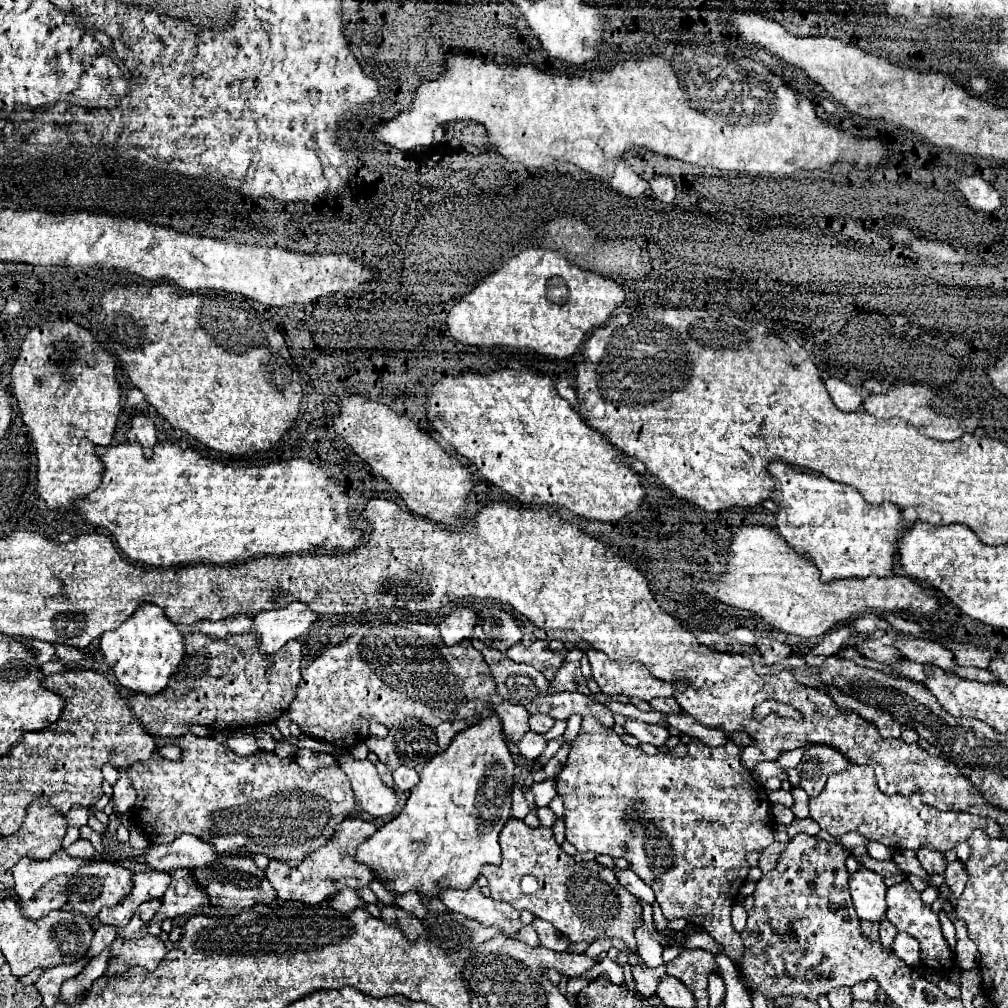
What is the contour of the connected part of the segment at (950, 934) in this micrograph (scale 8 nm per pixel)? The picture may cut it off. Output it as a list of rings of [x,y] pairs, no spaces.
[[[942,910],[942,912],[938,912],[938,918],[940,918],[940,924],[942,924],[942,932],[944,932],[944,938],[948,940],[948,944],[950,944],[950,948],[954,948],[956,946],[956,936],[954,936],[954,924],[950,922],[950,918],[948,918],[948,914]]]

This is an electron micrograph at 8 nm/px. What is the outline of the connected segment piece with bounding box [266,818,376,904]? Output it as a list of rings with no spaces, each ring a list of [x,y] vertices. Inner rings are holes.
[[[346,818],[334,832],[332,840],[328,840],[318,850],[310,852],[298,866],[288,866],[282,860],[272,860],[266,878],[274,886],[278,900],[296,900],[304,904],[320,904],[322,900],[330,898],[342,888],[362,888],[370,880],[374,880],[374,872],[366,868],[366,864],[360,864],[354,854],[358,846],[368,840],[376,832],[376,826],[372,822],[360,820],[360,818]]]

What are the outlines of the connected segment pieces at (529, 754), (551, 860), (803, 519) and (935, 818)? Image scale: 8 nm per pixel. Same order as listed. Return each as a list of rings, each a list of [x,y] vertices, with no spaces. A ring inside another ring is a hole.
[[[527,732],[518,743],[520,753],[528,760],[536,760],[546,748],[547,741],[541,734]]]
[[[510,818],[504,824],[500,832],[500,846],[502,846],[502,864],[482,870],[482,874],[488,878],[492,898],[504,900],[512,904],[516,910],[530,910],[536,918],[554,924],[554,928],[562,936],[570,938],[572,942],[594,942],[598,938],[620,938],[636,954],[634,930],[636,930],[636,922],[642,920],[642,904],[618,882],[612,868],[602,866],[596,860],[576,862],[554,840],[552,828],[546,828],[546,826],[532,828],[524,820],[516,820],[516,818]]]
[[[786,462],[768,466],[776,480],[774,500],[780,504],[778,534],[820,570],[822,582],[844,578],[868,578],[872,574],[886,578],[892,574],[900,536],[906,532],[902,510],[890,502],[882,506],[868,504],[862,494],[822,474],[804,472]]]
[[[852,764],[844,772],[828,776],[820,796],[810,798],[810,818],[814,818],[822,830],[836,838],[854,830],[868,840],[876,840],[888,848],[914,852],[922,846],[932,846],[940,852],[952,850],[956,842],[964,842],[976,828],[982,828],[992,836],[1000,834],[1000,826],[990,818],[980,818],[964,812],[940,812],[932,806],[922,804],[916,796],[888,796],[876,786],[872,768],[858,764]]]

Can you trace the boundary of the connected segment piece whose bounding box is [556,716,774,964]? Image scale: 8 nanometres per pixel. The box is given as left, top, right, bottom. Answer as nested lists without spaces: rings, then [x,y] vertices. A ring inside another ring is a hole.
[[[586,716],[582,720],[582,726],[580,726],[580,732],[578,736],[570,742],[570,754],[568,754],[568,760],[562,768],[562,772],[556,776],[556,792],[560,794],[560,798],[564,800],[564,822],[566,822],[566,840],[578,850],[578,852],[596,852],[596,854],[608,854],[612,858],[626,858],[628,864],[630,864],[630,870],[634,874],[638,874],[648,886],[652,886],[656,890],[656,900],[664,912],[664,918],[666,920],[674,920],[674,918],[686,918],[690,924],[694,926],[702,926],[718,944],[724,946],[726,954],[730,956],[732,962],[740,962],[740,956],[744,952],[744,946],[742,946],[742,940],[740,940],[740,934],[732,928],[730,924],[730,912],[732,912],[732,906],[734,906],[734,900],[738,898],[740,894],[740,888],[744,886],[746,882],[746,876],[750,872],[748,864],[746,864],[746,854],[748,852],[754,852],[754,850],[764,850],[766,846],[770,846],[774,842],[774,820],[770,818],[770,806],[768,806],[768,796],[764,792],[764,788],[752,778],[750,770],[746,770],[742,764],[740,764],[740,746],[736,746],[734,742],[728,742],[724,746],[718,746],[718,748],[708,748],[704,744],[700,744],[698,740],[692,740],[688,744],[688,754],[684,758],[678,758],[670,752],[658,752],[654,756],[648,756],[646,752],[642,752],[640,748],[632,748],[628,746],[626,742],[622,742],[622,738],[610,730],[610,728],[604,728],[598,720],[594,720],[592,716]]]

